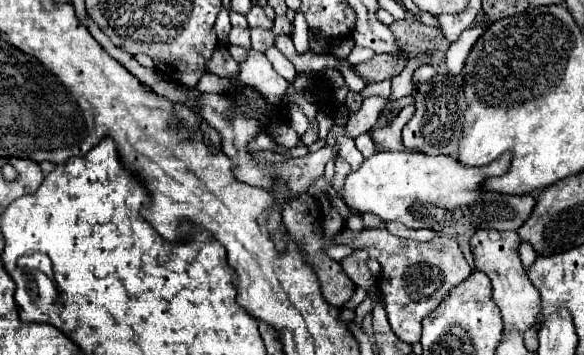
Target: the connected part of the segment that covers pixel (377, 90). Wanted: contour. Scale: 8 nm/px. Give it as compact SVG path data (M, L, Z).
M387 78L387 80L383 80L383 82L377 82L377 84L369 84L363 92L361 92L361 96L365 98L365 96L371 96L371 94L381 94L381 96L389 96L391 94L391 80Z

